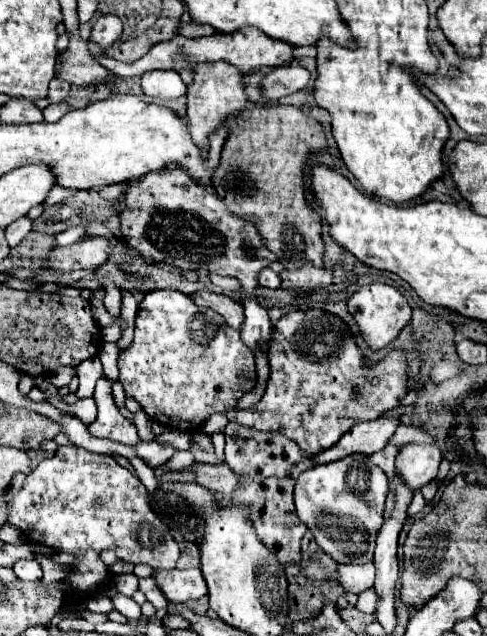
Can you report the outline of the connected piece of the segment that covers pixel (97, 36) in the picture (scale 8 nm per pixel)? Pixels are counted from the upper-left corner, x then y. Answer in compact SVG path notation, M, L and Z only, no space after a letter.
M99 16L99 20L93 26L93 32L89 36L91 42L95 42L101 50L107 50L123 32L123 24L117 16Z

